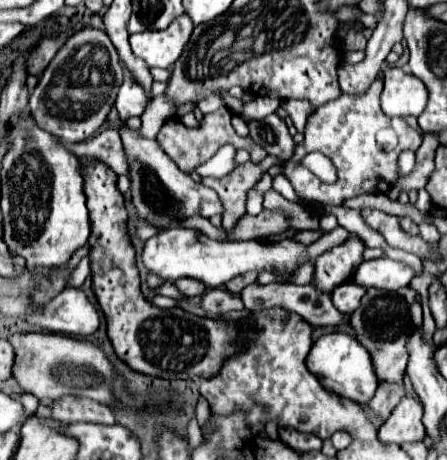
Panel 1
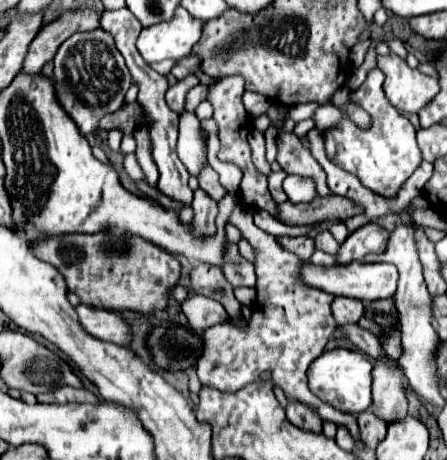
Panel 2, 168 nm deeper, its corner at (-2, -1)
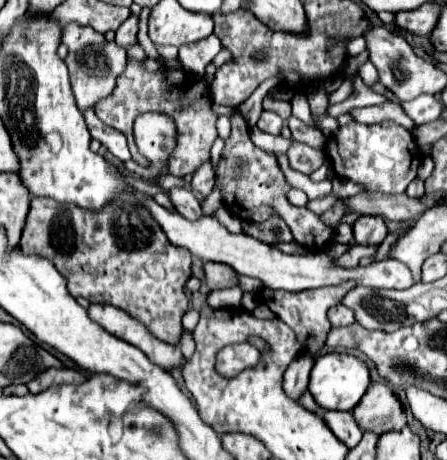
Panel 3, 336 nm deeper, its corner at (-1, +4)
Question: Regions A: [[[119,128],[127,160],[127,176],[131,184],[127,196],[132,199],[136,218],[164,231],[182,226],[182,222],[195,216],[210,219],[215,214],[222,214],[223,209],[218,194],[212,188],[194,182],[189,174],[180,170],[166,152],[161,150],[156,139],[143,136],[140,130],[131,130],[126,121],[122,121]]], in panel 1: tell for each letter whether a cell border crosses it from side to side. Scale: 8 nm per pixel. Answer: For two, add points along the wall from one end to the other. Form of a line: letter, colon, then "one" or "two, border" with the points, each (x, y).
A: one

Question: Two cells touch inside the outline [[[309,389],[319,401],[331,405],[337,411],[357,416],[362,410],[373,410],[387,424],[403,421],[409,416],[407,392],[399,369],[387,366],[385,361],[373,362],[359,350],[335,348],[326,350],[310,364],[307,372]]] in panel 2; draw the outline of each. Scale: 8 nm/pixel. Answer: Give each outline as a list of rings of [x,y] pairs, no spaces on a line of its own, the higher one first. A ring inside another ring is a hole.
[[[348,348],[326,350],[308,368],[309,389],[326,405],[331,405],[342,413],[357,416],[362,410],[369,410],[372,405],[373,364],[374,362],[359,350],[352,351]]]
[[[377,361],[373,364],[371,375],[372,405],[369,410],[373,410],[373,414],[387,421],[387,424],[403,421],[409,416],[408,394],[399,369],[387,366],[385,361]]]

